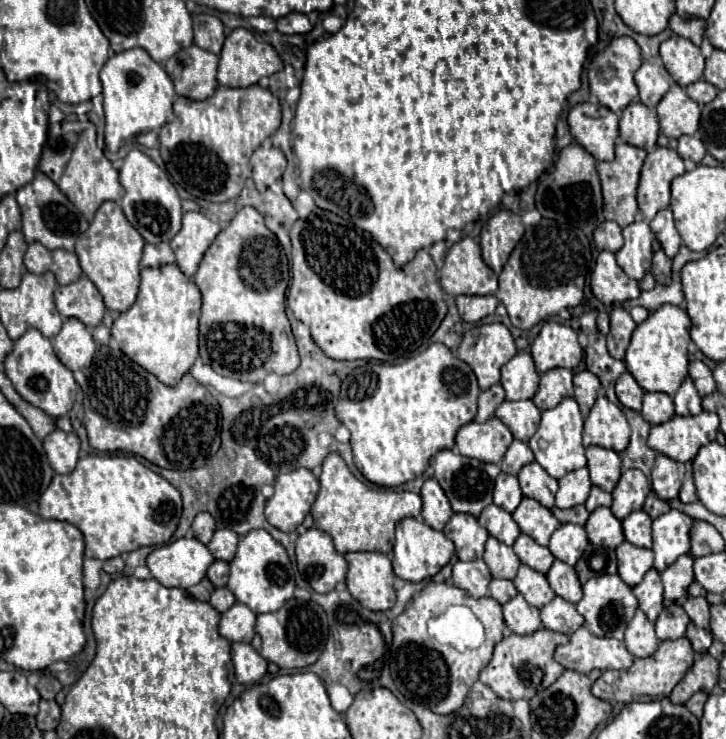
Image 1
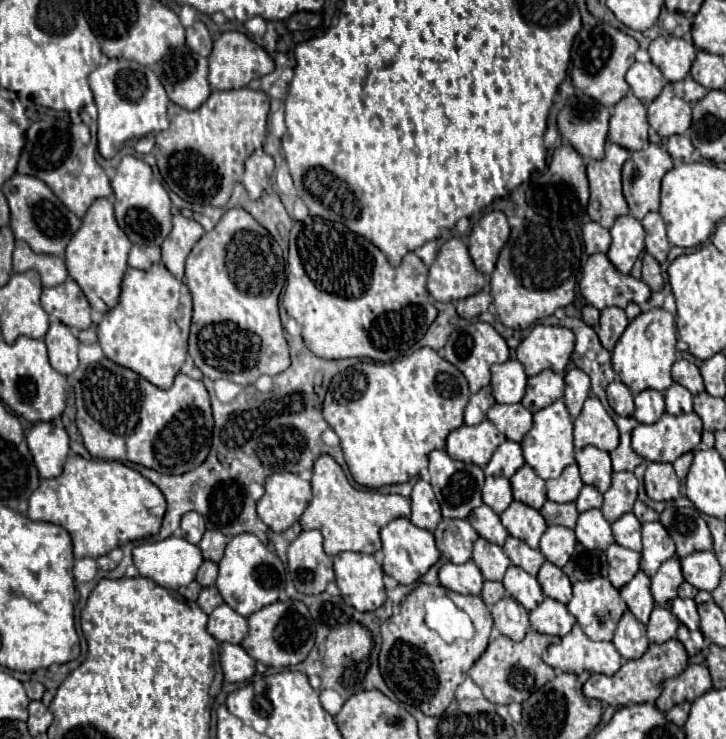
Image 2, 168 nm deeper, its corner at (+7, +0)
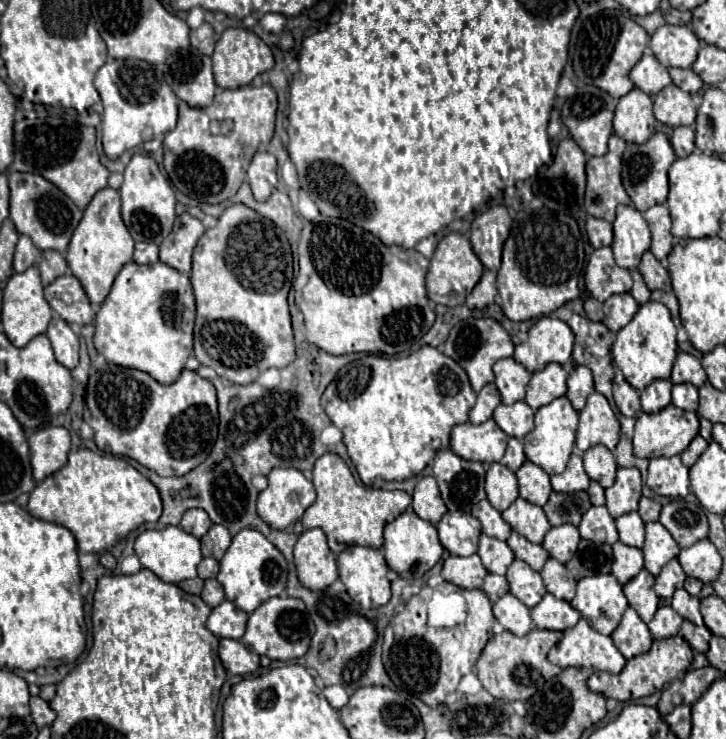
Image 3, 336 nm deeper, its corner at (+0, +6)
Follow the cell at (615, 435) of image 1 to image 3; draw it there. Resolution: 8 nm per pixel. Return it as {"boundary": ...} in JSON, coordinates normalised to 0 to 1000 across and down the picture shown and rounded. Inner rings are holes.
{"boundary":[[[824,529],[813,532],[807,551],[799,556],[793,608],[807,610],[815,602],[835,602],[840,610],[846,610],[851,594],[854,594],[854,572],[837,540]]]}

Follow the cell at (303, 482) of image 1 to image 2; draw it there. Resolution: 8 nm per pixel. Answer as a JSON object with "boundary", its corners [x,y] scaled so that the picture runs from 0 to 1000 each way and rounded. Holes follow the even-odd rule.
{"boundary":[[[376,640],[365,651],[365,667],[354,678],[357,702],[376,719],[398,716],[428,678],[428,656],[404,640]]]}

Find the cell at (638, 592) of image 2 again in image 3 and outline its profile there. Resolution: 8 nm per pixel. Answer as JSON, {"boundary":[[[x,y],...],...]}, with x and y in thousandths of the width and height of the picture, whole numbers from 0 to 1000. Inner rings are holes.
{"boundary":[[[884,770],[873,783],[860,792],[860,805],[865,808],[868,821],[873,821],[887,843],[895,843],[906,824],[906,805],[901,800],[901,778]]]}

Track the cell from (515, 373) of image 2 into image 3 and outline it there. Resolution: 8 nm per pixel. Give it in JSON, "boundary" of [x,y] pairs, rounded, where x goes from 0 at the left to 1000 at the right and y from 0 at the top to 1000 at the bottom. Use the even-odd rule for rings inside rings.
{"boundary":[[[705,483],[689,486],[680,491],[680,507],[691,545],[705,548],[722,540],[722,529],[733,505],[719,491],[708,488]]]}

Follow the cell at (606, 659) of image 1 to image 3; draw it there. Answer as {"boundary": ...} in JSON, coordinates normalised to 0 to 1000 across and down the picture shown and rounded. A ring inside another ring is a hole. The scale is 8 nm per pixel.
{"boundary":[[[804,835],[793,848],[777,854],[774,867],[758,878],[755,892],[774,905],[815,903],[837,911],[854,911],[862,900],[862,889],[851,881],[843,862],[824,857]]]}

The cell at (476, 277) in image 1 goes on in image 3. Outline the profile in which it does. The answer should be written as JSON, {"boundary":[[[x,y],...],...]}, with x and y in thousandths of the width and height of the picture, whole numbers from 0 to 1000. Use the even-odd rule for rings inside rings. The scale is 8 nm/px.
{"boundary":[[[617,315],[601,334],[601,342],[592,353],[592,367],[587,375],[587,391],[590,391],[590,402],[598,410],[614,413],[614,415],[628,415],[636,413],[642,399],[653,391],[653,386],[661,380],[667,369],[667,359],[661,356],[661,350],[656,348],[645,321],[639,321],[636,315]]]}

